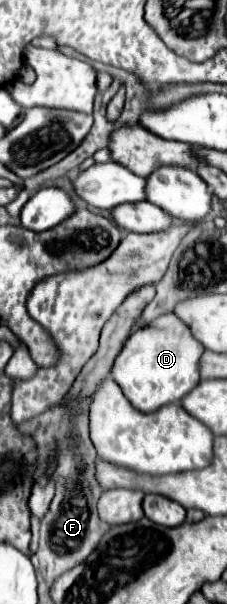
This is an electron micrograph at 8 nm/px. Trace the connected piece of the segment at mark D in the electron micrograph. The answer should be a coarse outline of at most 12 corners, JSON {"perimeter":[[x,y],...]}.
{"perimeter":[[175,314],[133,332],[113,378],[141,412],[181,402],[205,346]]}

